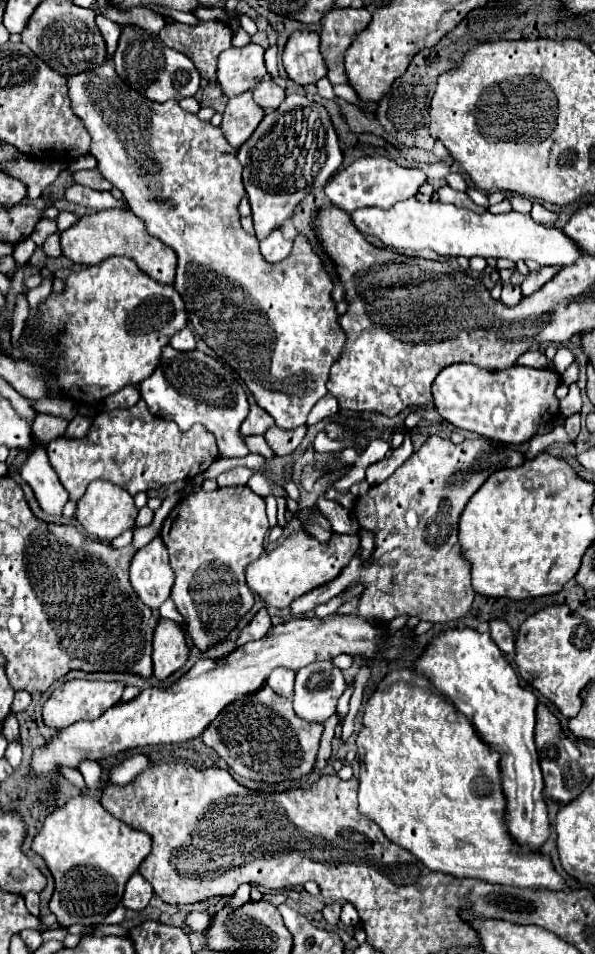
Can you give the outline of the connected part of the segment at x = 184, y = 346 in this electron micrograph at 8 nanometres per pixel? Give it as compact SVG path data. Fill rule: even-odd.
M189 327L181 329L179 333L175 333L171 337L171 347L173 349L179 349L179 351L189 351L189 349L195 349L195 337L193 337L193 331Z

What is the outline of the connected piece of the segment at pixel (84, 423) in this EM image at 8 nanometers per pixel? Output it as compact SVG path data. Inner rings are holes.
M81 415L73 417L71 423L69 423L69 427L67 427L67 431L65 431L65 437L69 437L69 439L79 439L79 437L87 435L91 423L93 423L93 421L87 419L87 417L81 417Z

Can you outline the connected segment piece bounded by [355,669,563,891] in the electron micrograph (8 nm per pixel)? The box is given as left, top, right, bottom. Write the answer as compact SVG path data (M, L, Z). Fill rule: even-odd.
M395 669L389 671L373 691L373 695L367 699L365 709L363 709L363 719L361 719L361 731L357 735L357 757L361 763L361 775L359 775L359 811L367 815L371 821L375 821L381 831L387 835L389 841L401 845L409 853L413 853L425 867L433 871L443 871L455 877L473 877L481 879L487 883L499 883L499 885L515 885L515 887L529 887L529 889L551 889L559 891L563 889L563 879L561 875L553 869L549 855L545 853L519 853L515 843L509 839L507 825L505 825L505 795L501 793L501 771L499 771L499 753L493 751L487 743L481 741L477 735L475 727L455 709L455 705L445 699L441 693L435 693L437 689L431 685L431 681L417 671L411 669Z

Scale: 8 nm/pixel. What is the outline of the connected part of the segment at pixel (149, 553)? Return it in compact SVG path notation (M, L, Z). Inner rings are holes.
M155 537L149 545L137 551L129 575L133 589L153 611L157 611L159 605L169 599L175 573L169 565L169 553L161 537Z

